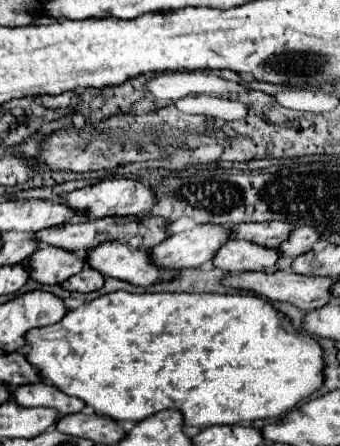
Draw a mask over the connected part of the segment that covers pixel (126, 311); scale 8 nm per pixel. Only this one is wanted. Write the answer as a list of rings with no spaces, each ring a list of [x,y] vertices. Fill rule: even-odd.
[[[115,291],[103,297],[97,297],[89,303],[83,303],[81,307],[67,311],[65,317],[47,327],[29,329],[25,333],[27,343],[27,361],[39,371],[39,377],[43,381],[49,381],[63,393],[77,397],[85,401],[87,407],[91,407],[97,415],[109,417],[109,419],[127,419],[127,421],[143,421],[145,417],[159,413],[163,409],[177,409],[183,413],[183,423],[189,427],[199,425],[235,425],[239,421],[255,421],[255,419],[271,419],[281,417],[287,411],[291,411],[299,401],[307,399],[317,387],[323,383],[323,349],[321,345],[307,333],[295,331],[289,321],[283,319],[279,311],[271,307],[269,301],[257,295],[241,295],[241,293],[127,293],[127,291]]]

